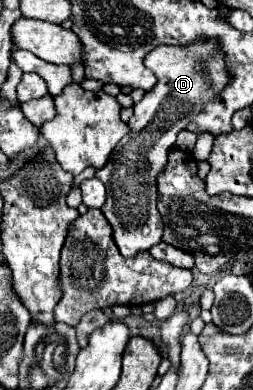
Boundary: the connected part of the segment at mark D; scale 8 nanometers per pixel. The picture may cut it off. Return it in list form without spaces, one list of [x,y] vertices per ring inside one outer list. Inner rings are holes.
[[[196,39],[192,45],[182,47],[160,45],[148,53],[144,63],[156,73],[158,83],[144,95],[142,101],[134,103],[134,115],[128,121],[132,133],[122,137],[106,167],[96,171],[96,177],[108,189],[102,213],[112,225],[114,243],[124,257],[134,257],[136,253],[148,251],[152,245],[160,243],[162,219],[156,209],[156,177],[166,165],[166,157],[174,147],[176,135],[192,123],[192,117],[204,107],[204,101],[212,101],[212,97],[216,97],[216,93],[220,93],[220,89],[228,83],[224,53],[216,49],[216,41]]]

